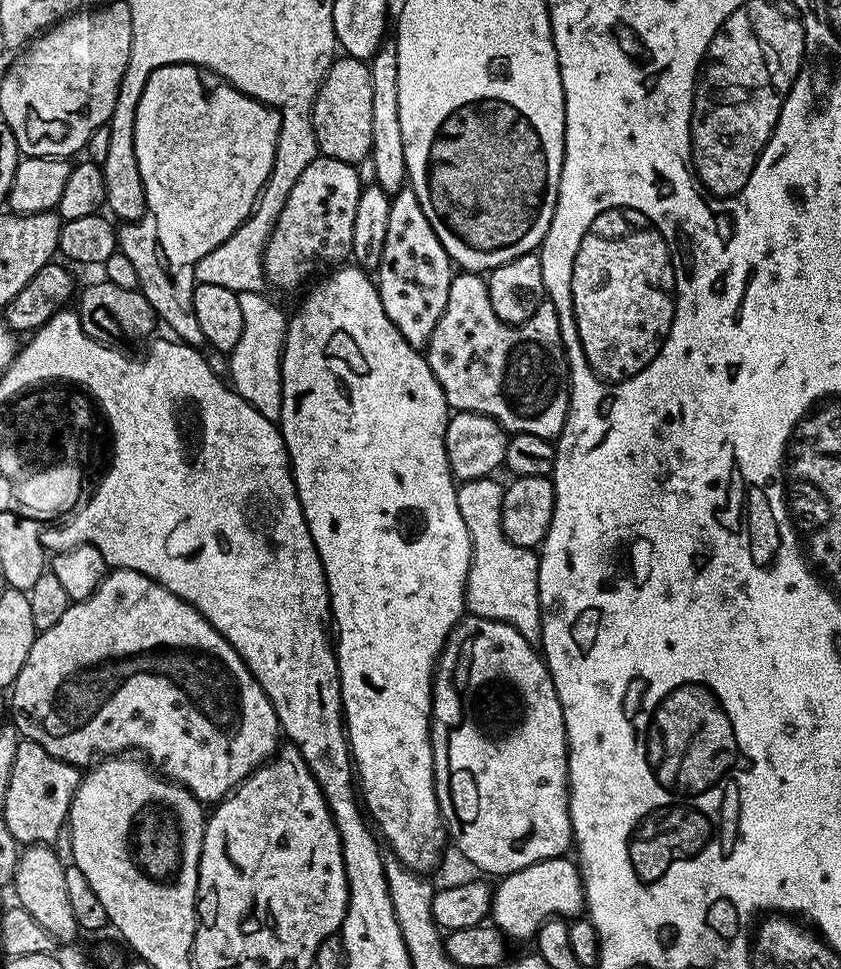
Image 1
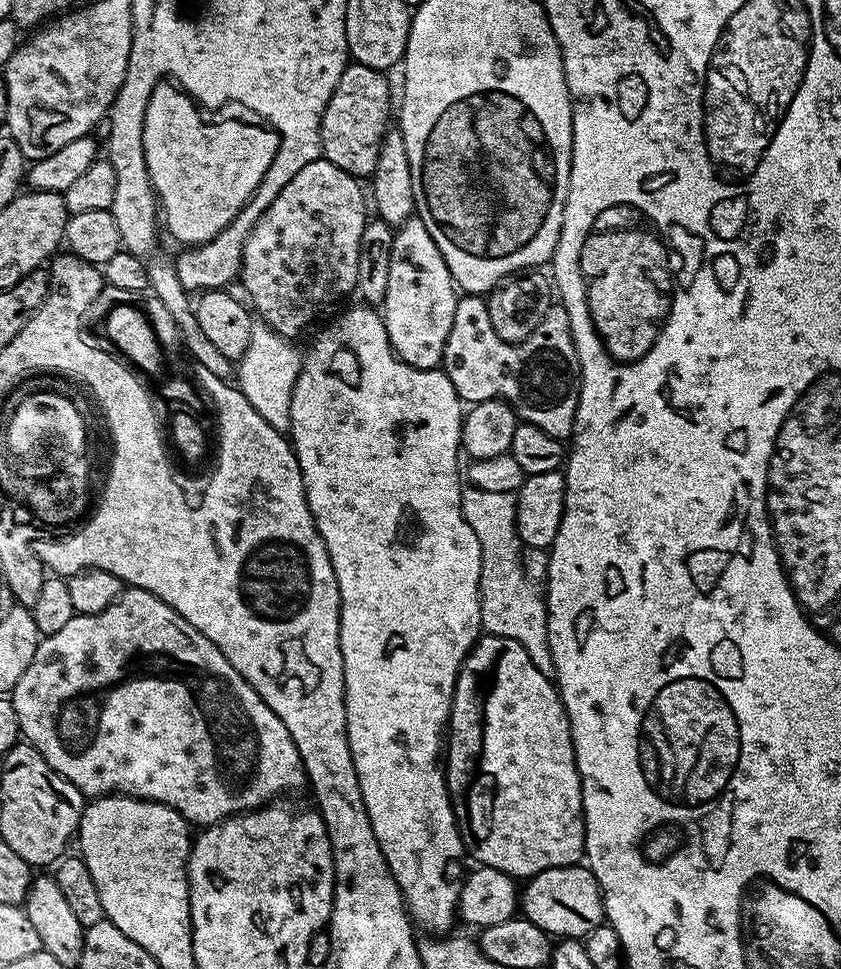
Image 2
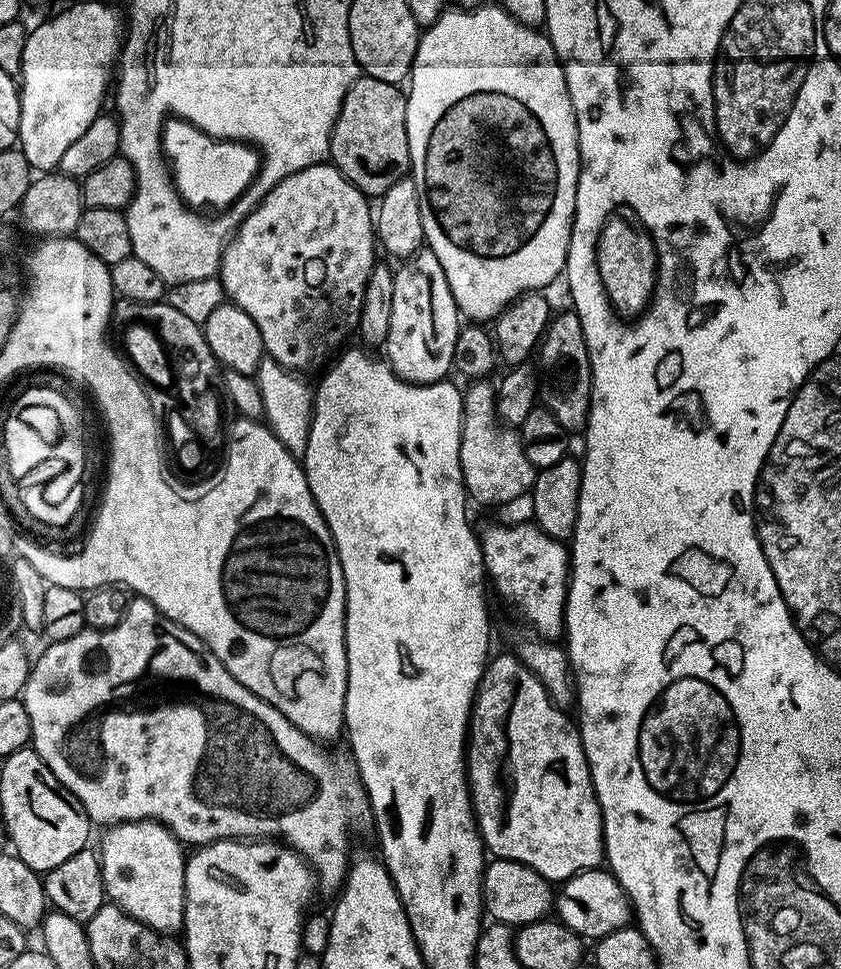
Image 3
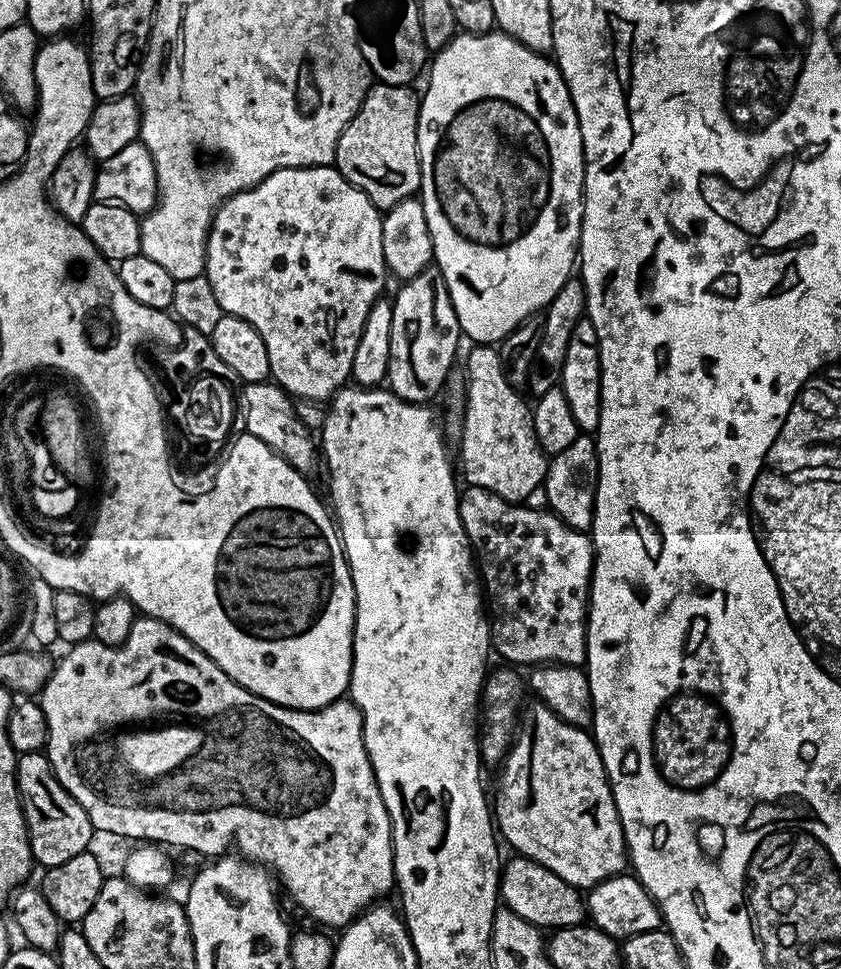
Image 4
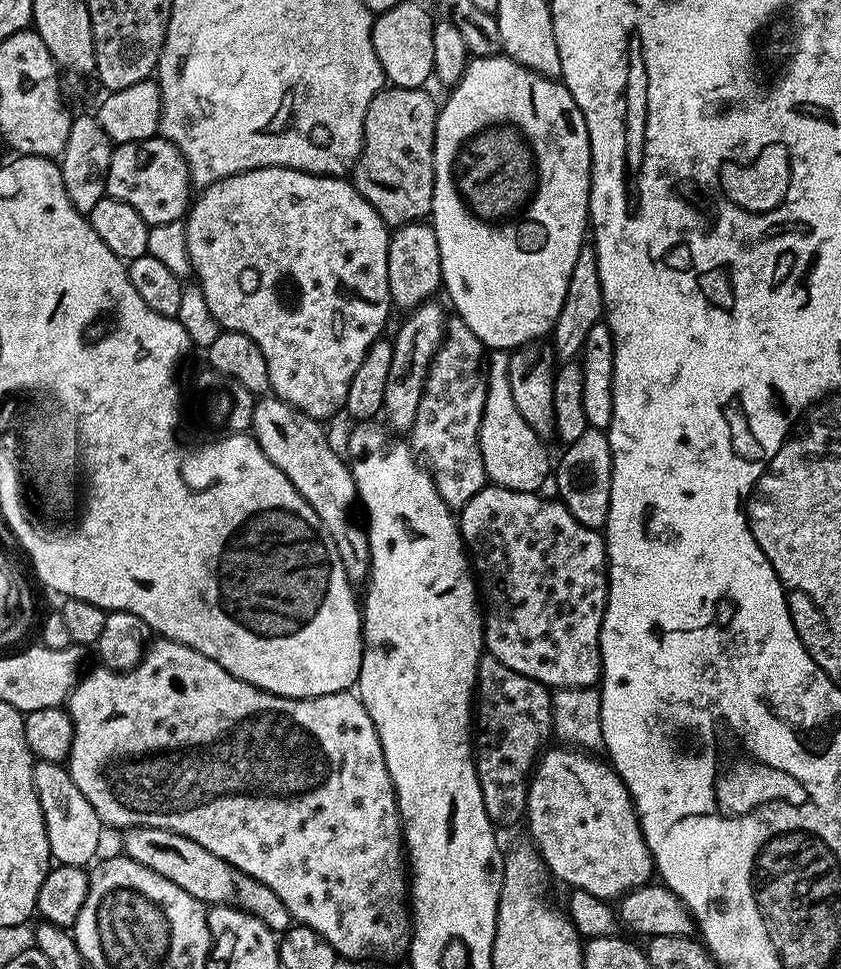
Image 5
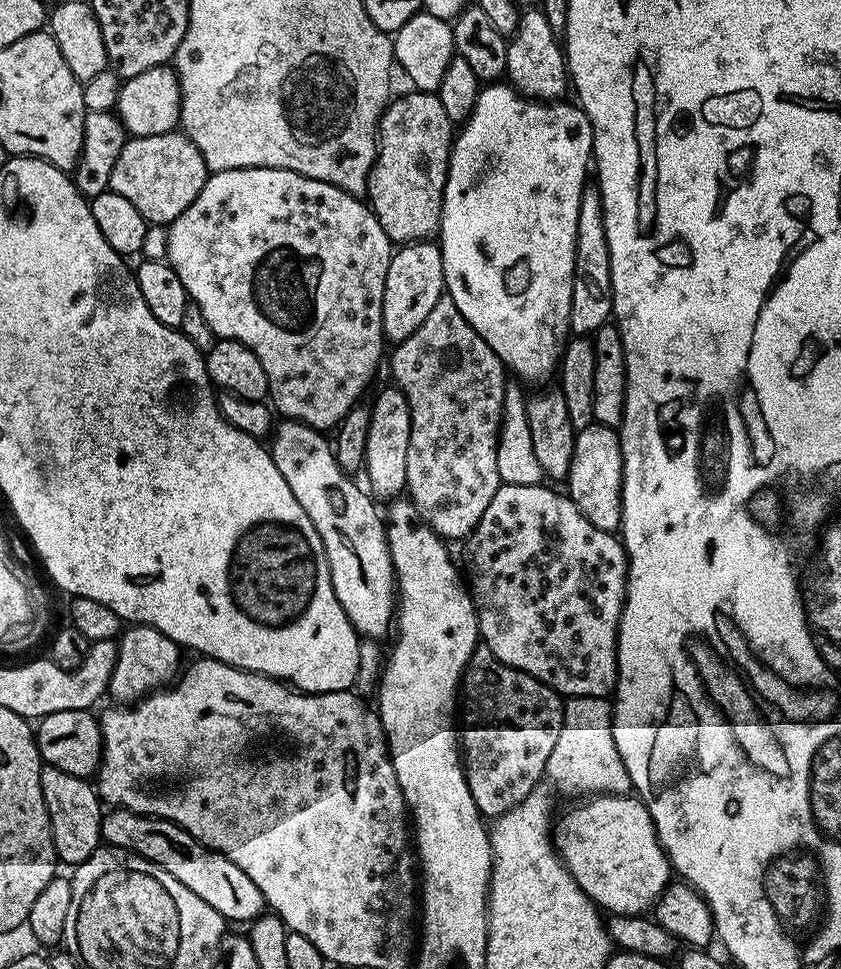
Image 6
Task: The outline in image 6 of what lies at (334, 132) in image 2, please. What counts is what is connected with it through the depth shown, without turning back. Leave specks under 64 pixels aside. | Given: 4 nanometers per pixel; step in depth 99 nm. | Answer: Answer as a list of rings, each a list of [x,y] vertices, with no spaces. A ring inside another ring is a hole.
[[[408,90],[405,96],[400,96],[397,100],[395,97],[380,115],[376,160],[372,164],[371,174],[368,175],[366,200],[393,245],[437,239],[453,139],[454,122],[446,114],[439,95],[434,92]]]

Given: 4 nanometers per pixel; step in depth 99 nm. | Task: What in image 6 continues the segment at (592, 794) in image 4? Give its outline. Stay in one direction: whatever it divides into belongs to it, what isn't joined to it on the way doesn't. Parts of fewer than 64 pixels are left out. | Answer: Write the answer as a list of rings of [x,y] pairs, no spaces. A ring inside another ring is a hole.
[[[601,794],[577,803],[573,812],[557,819],[554,824],[554,847],[568,873],[582,886],[597,908],[614,916],[643,916],[656,907],[656,900],[668,889],[673,879],[672,863],[660,845],[650,810],[635,794]]]

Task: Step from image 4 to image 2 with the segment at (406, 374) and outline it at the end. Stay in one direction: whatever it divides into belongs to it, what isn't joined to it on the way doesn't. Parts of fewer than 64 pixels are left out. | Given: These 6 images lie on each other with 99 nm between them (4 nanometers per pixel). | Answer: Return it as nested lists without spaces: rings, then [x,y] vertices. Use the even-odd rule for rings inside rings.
[[[419,218],[405,221],[395,229],[392,238],[390,279],[386,281],[386,298],[382,305],[386,334],[397,358],[415,368],[440,368],[446,350],[446,337],[450,334],[450,326],[454,322],[457,299],[458,289],[434,238],[430,238],[430,230],[426,230]]]

